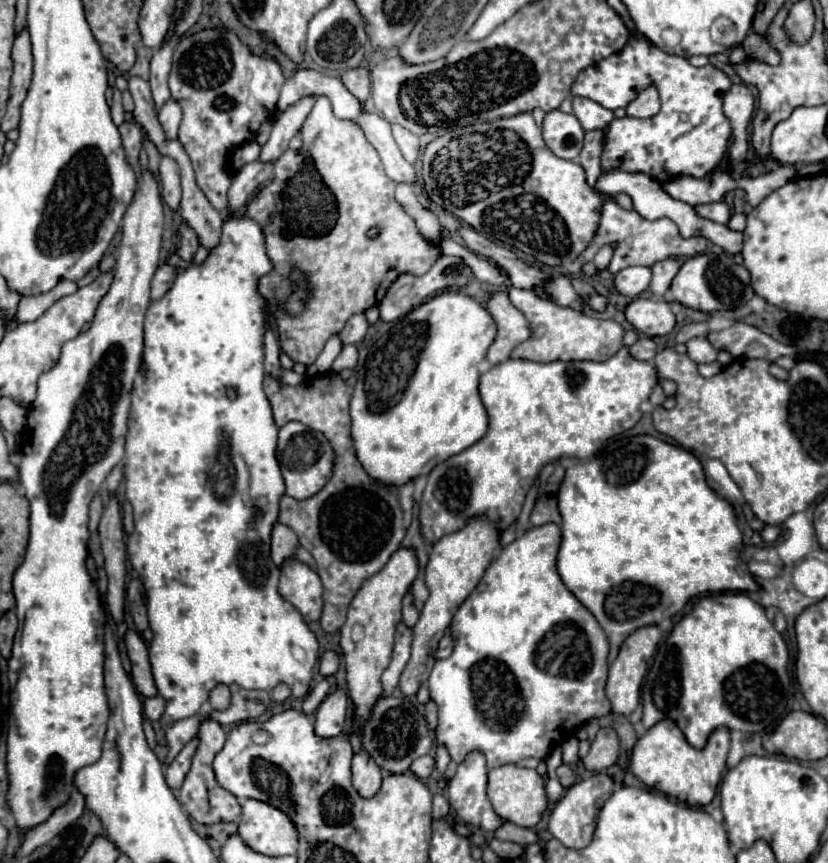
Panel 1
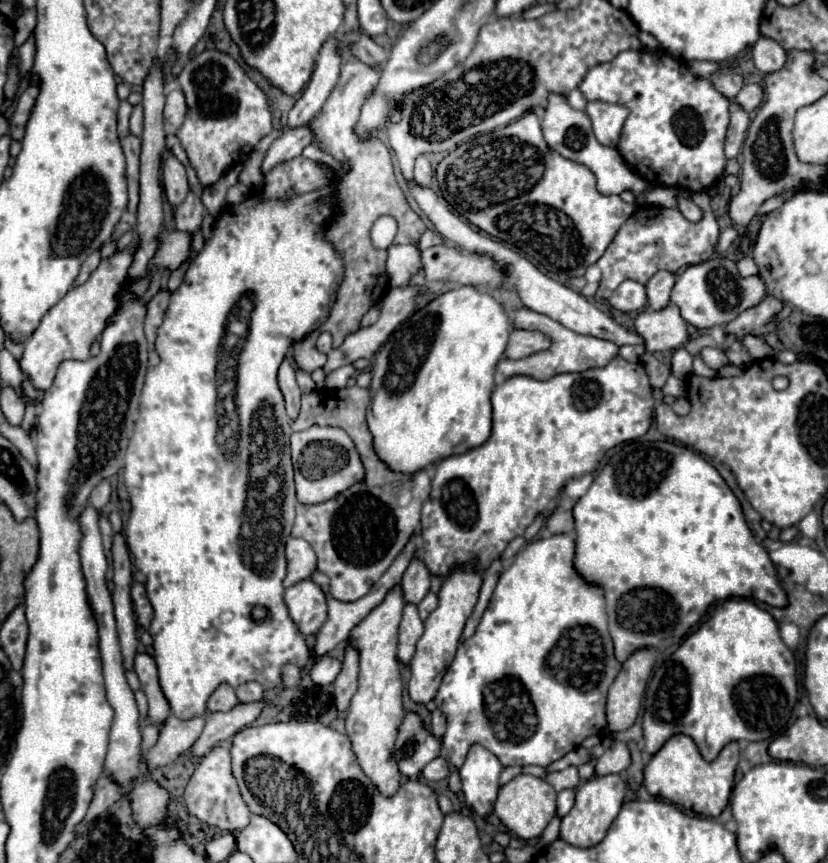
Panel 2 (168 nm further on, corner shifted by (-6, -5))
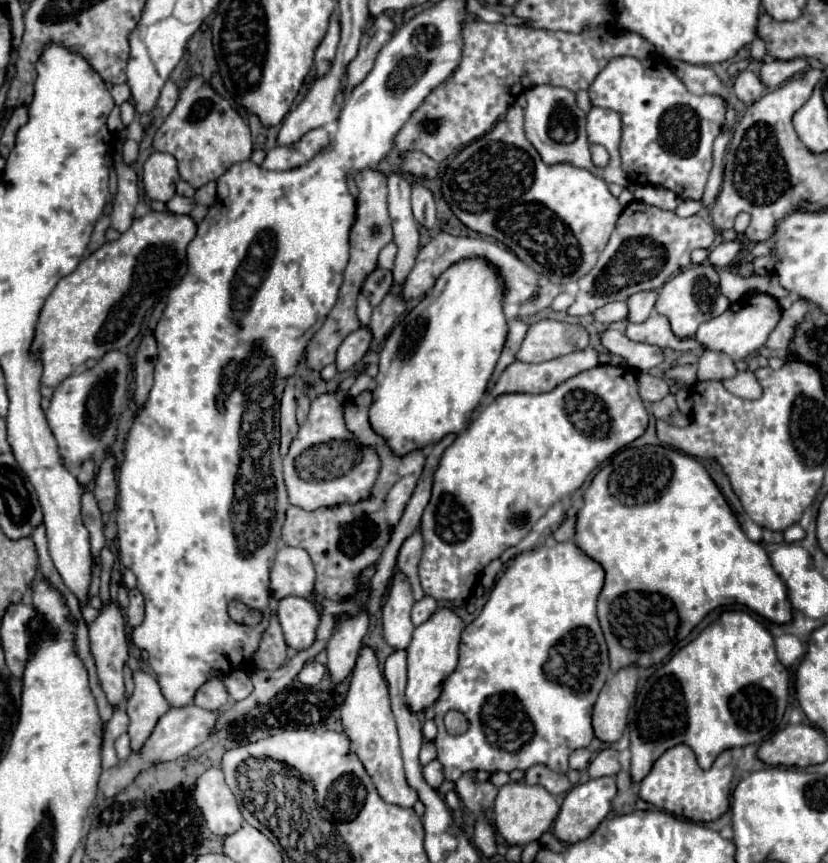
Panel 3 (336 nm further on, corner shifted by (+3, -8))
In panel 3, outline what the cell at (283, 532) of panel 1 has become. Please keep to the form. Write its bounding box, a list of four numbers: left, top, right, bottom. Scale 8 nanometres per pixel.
[271,547,315,599]

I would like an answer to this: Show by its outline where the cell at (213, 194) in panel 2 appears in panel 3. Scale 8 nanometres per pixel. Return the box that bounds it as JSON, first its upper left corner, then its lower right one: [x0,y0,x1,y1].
[167,195,195,213]

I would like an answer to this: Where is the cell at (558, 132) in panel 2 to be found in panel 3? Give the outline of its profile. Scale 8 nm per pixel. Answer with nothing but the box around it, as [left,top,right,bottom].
[525,85,599,173]

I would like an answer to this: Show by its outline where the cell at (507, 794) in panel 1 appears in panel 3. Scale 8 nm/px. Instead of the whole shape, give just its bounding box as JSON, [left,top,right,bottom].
[495,783,559,845]

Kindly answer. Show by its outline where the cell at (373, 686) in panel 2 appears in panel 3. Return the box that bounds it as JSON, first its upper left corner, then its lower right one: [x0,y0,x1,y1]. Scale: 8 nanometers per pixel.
[341,647,419,807]

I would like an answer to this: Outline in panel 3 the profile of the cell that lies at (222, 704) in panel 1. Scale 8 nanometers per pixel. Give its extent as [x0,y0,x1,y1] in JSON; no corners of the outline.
[195,679,229,711]

